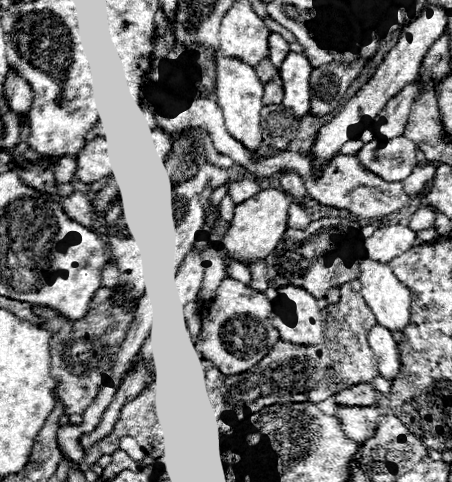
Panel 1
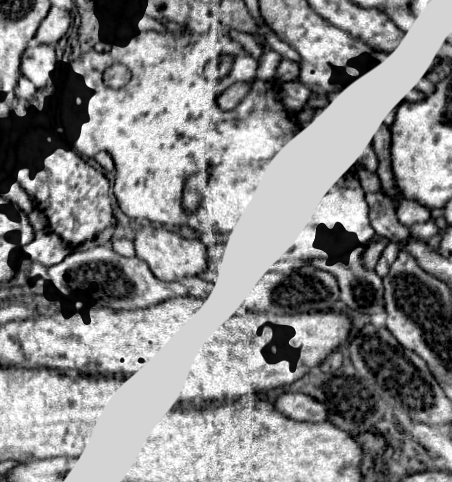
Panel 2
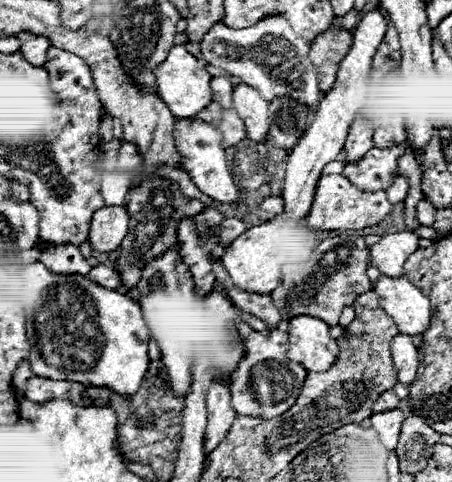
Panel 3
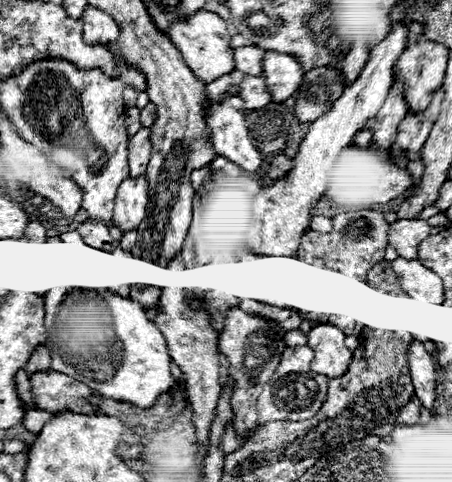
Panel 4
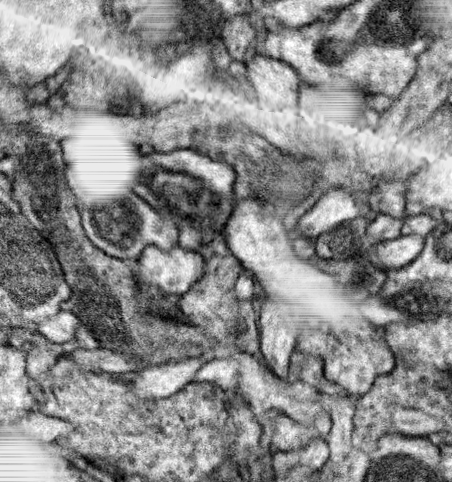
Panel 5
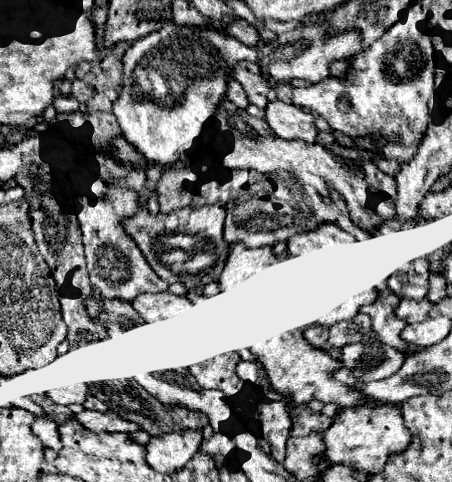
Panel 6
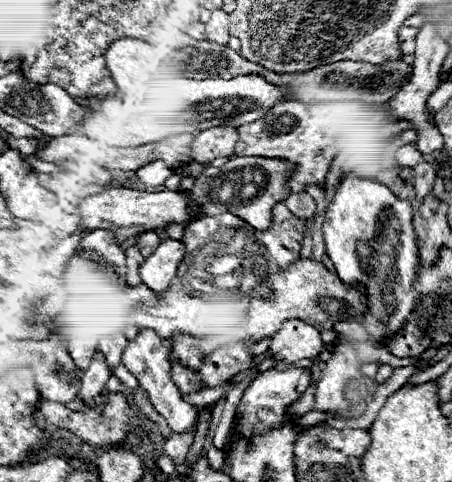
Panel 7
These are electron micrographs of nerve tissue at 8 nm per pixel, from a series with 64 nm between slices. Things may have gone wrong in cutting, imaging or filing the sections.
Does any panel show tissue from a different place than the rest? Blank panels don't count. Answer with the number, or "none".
2

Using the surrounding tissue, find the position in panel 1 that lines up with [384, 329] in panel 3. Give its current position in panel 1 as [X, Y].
[364, 319]

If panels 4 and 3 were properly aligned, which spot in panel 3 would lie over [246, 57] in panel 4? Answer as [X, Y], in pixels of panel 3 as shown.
[215, 87]

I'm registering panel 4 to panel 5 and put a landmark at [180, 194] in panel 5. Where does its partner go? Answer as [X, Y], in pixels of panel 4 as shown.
[266, 346]

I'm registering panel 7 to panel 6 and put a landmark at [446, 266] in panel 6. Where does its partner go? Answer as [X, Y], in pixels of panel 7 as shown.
[128, 399]

